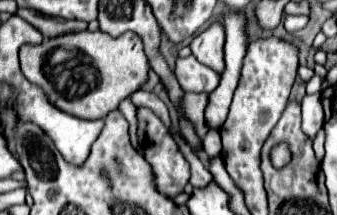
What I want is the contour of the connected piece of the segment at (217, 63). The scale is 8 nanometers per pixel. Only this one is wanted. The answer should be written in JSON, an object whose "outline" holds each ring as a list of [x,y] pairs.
{"outline":[[[216,22],[204,32],[200,32],[190,42],[190,50],[198,62],[222,74],[224,72],[224,26]]]}

